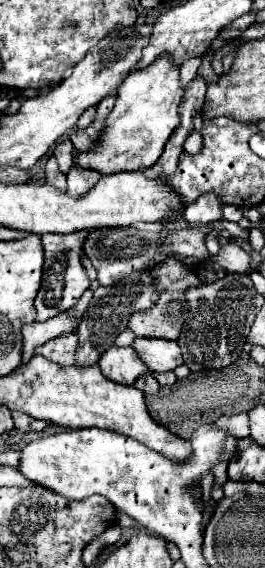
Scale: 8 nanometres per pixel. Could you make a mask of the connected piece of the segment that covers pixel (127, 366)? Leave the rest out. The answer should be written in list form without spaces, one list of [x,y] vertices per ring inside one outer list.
[[[111,346],[101,356],[99,368],[105,378],[109,378],[117,384],[125,384],[125,386],[131,386],[139,376],[143,376],[143,372],[149,370],[139,360],[139,356],[133,348],[117,348],[117,346]]]

